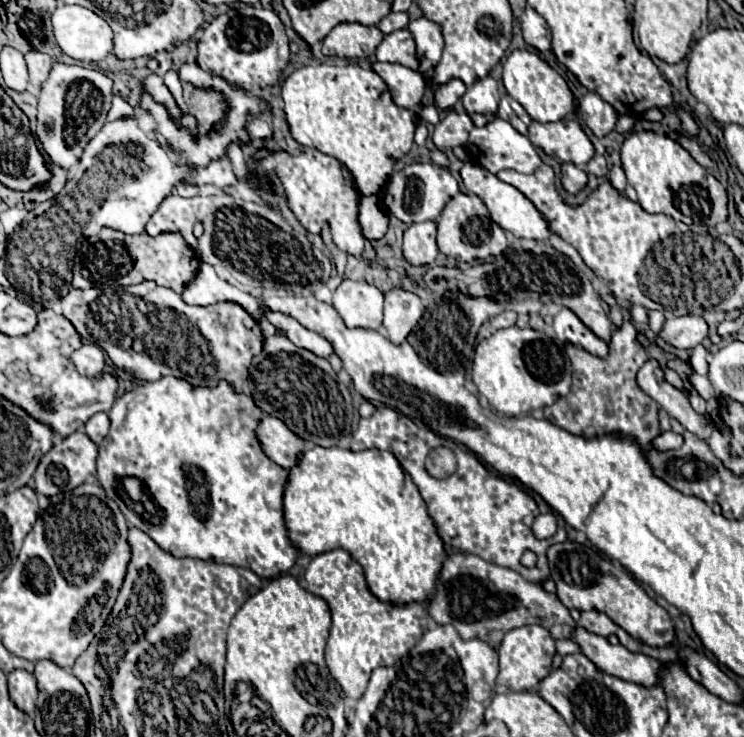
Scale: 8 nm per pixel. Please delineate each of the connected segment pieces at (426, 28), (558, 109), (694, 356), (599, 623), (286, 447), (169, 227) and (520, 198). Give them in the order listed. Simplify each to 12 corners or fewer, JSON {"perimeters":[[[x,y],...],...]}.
{"perimeters":[[[429,18],[409,22],[419,72],[439,64],[443,34]],[[513,50],[503,84],[537,122],[573,112],[567,82],[535,52]],[[698,345],[689,358],[692,369],[701,375],[708,371],[707,353]],[[581,612],[577,624],[603,636],[615,634],[625,648],[637,652],[635,642],[607,614]],[[263,416],[257,436],[279,466],[299,464],[305,440],[285,422]],[[167,196],[147,234],[181,234],[197,242],[193,224],[215,226],[219,196]],[[465,162],[461,178],[517,238],[549,240],[549,222],[515,186]]]}

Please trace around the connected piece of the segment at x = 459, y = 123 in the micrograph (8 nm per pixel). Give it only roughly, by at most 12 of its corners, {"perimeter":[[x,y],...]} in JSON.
{"perimeter":[[449,110],[435,126],[433,144],[453,150],[467,144],[473,122]]}

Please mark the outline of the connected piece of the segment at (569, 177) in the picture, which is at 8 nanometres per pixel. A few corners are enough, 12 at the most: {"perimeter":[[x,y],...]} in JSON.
{"perimeter":[[575,164],[561,166],[561,184],[569,194],[587,186],[587,174]]}

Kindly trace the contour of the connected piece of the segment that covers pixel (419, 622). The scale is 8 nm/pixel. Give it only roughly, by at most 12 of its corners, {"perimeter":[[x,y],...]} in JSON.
{"perimeter":[[343,548],[313,556],[325,648],[345,696],[395,664],[429,626],[423,604],[375,598]]}

